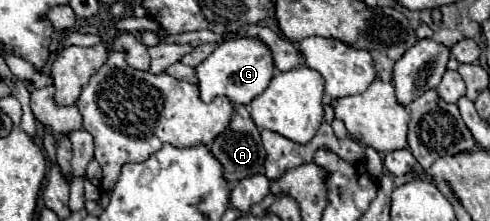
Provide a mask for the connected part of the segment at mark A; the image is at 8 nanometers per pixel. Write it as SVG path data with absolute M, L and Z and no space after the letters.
M237 106L233 110L233 116L231 116L227 130L221 132L213 140L213 144L209 146L209 152L221 162L223 178L229 184L235 184L235 182L249 178L249 176L255 176L255 174L265 174L265 166L263 166L265 150L263 150L263 144L261 144L261 138L259 138L259 128L253 124L245 106Z

